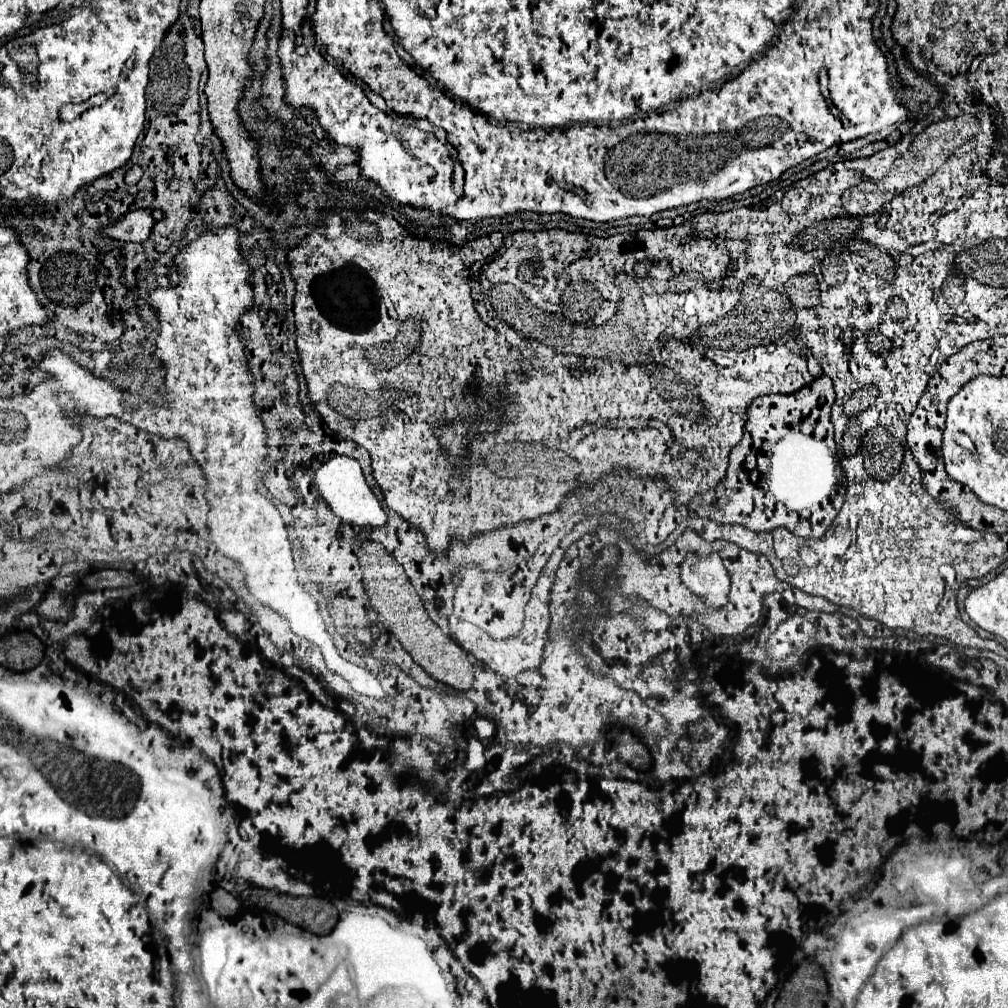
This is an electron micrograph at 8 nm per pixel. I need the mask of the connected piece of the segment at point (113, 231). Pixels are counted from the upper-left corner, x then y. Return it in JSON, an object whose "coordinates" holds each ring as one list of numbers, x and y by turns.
{"coordinates":[[136,209,136,211,130,211,126,215,122,215,116,223,104,225,100,233,106,235,108,239,142,243,142,241,148,239,152,225,154,225,154,219,150,217,150,211]]}

